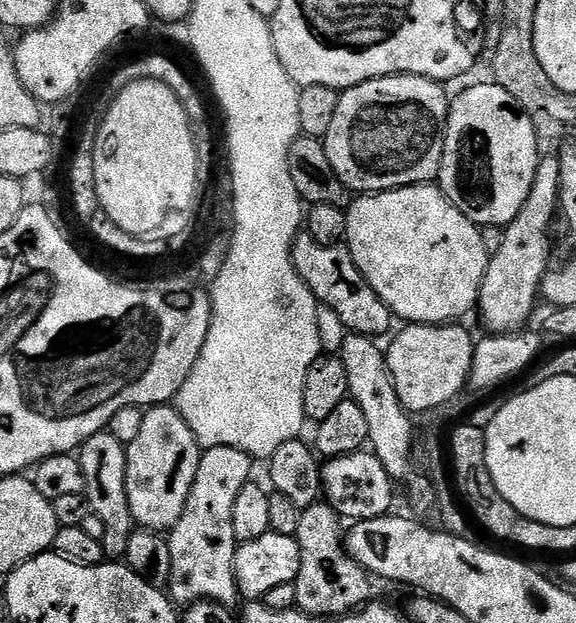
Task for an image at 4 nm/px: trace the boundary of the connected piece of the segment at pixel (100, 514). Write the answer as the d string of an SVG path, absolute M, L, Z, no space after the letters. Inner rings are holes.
M107 430L97 432L79 449L79 459L83 466L85 479L85 496L89 499L89 511L103 521L103 538L100 540L105 548L105 555L109 558L123 558L127 554L127 546L131 543L131 534L135 531L131 506L127 502L127 454L126 445L119 442L119 438L112 436Z

